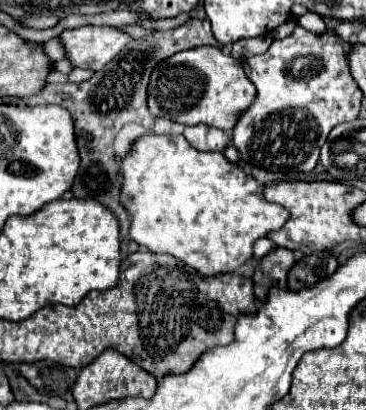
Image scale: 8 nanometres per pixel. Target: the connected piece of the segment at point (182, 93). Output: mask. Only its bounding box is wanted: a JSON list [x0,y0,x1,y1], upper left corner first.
[148,47,254,131]

